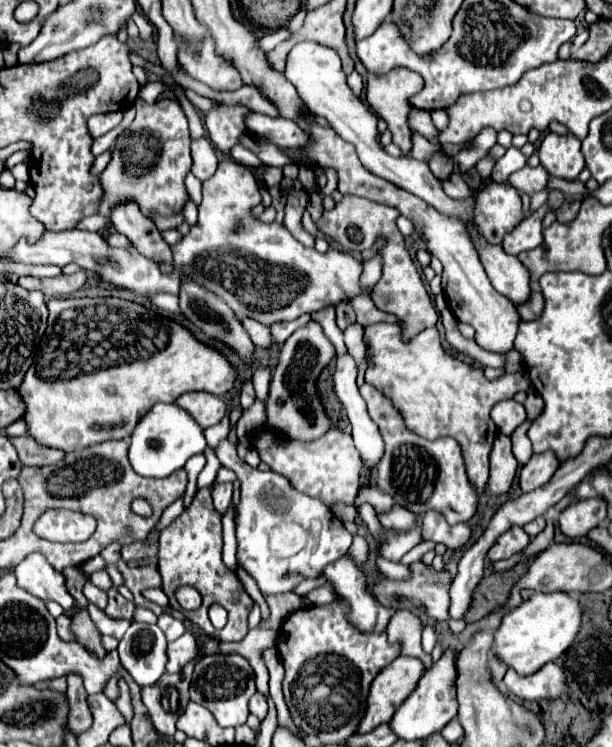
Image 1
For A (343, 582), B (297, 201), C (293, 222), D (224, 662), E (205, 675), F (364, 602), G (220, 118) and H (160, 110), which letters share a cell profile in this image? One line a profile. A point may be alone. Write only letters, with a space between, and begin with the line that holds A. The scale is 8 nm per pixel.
A F
B C
D E
G
H

